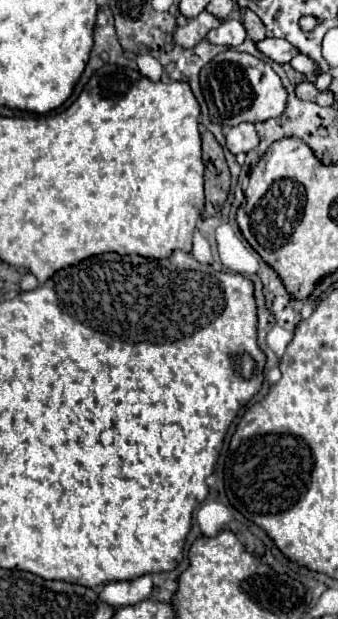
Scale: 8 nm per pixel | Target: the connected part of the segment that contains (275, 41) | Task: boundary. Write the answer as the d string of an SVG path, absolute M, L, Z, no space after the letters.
M265 38L261 44L257 44L257 48L279 64L289 64L299 54L299 50L293 48L293 44L281 38Z

